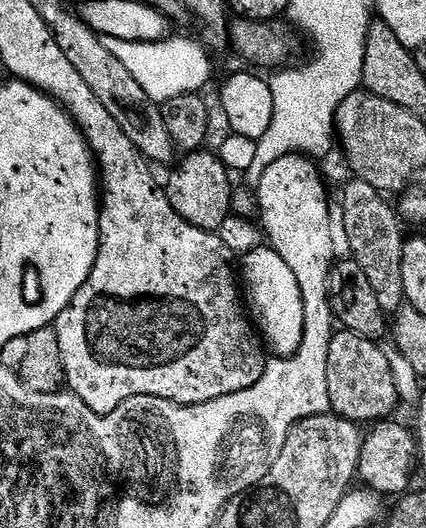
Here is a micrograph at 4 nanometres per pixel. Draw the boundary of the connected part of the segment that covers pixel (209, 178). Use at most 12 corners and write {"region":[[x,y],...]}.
{"region":[[185,153],[166,193],[194,228],[233,213],[233,175],[219,153]]}

